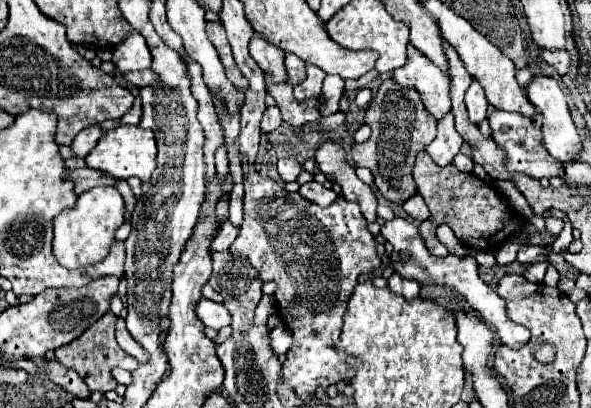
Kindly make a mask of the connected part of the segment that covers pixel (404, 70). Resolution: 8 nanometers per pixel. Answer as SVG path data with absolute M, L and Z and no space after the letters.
M410 44L408 46L408 62L394 70L390 78L404 86L404 88L414 88L422 96L422 102L426 110L440 120L444 114L450 112L450 78L446 72L438 70L424 54L418 54L418 50Z

